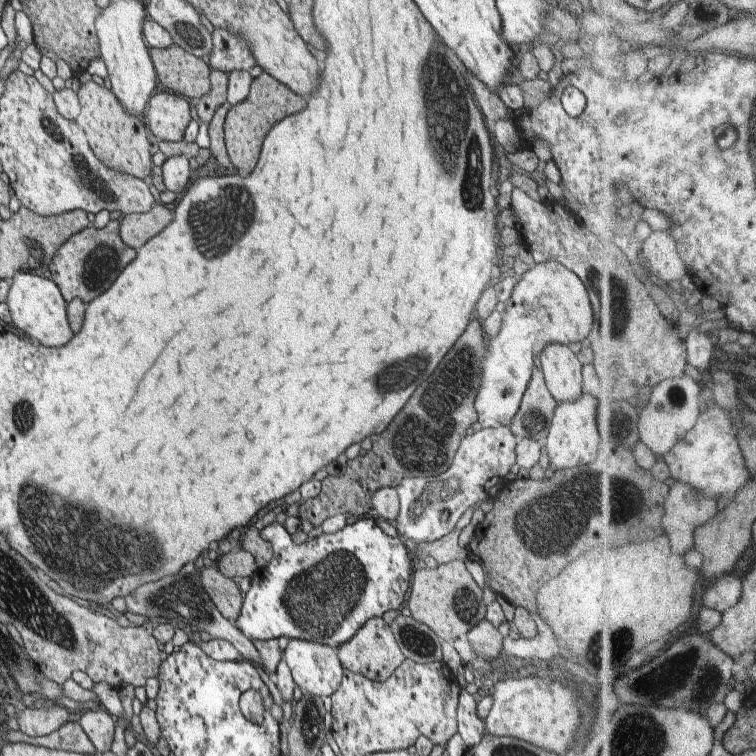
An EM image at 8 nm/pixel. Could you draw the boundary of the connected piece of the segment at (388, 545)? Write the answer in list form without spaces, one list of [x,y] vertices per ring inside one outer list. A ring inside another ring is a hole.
[[[375,518],[359,519],[335,534],[320,534],[303,544],[294,544],[291,534],[277,521],[259,533],[262,540],[272,544],[274,556],[266,568],[257,568],[252,574],[250,590],[243,595],[240,616],[233,621],[234,626],[252,642],[286,636],[320,642],[335,649],[348,642],[370,618],[382,617],[384,612],[401,609],[406,604],[406,592],[413,572],[412,557],[404,546],[404,540],[384,534]]]

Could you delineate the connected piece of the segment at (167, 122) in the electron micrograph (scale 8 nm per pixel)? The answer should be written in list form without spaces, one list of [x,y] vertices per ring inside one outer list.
[[[159,88],[150,97],[144,119],[152,134],[160,140],[180,142],[190,122],[190,100]]]

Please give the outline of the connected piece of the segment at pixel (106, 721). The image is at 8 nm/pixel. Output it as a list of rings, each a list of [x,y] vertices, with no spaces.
[[[95,705],[83,709],[81,715],[80,726],[94,744],[97,752],[105,753],[110,751],[117,719],[104,708]]]

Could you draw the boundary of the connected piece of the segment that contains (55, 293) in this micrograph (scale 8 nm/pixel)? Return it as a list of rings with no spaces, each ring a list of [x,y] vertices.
[[[27,269],[16,272],[9,283],[10,291],[5,303],[8,304],[12,322],[24,334],[48,348],[62,348],[74,338],[66,312],[67,302],[52,279],[31,274],[30,269]]]

